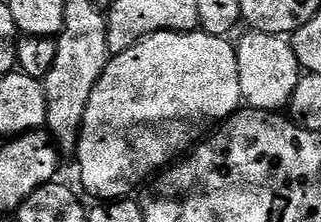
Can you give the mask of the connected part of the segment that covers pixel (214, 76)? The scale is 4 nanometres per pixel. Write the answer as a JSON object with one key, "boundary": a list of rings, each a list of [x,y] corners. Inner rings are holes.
{"boundary":[[[202,29],[186,32],[162,30],[159,34],[142,38],[108,61],[89,96],[83,129],[77,139],[79,182],[92,194],[92,199],[128,197],[142,178],[150,179],[188,149],[187,137],[191,134],[191,126],[187,122],[219,124],[240,109],[243,102],[241,76],[237,72],[235,46],[227,41],[226,37],[218,34],[204,34]]]}

